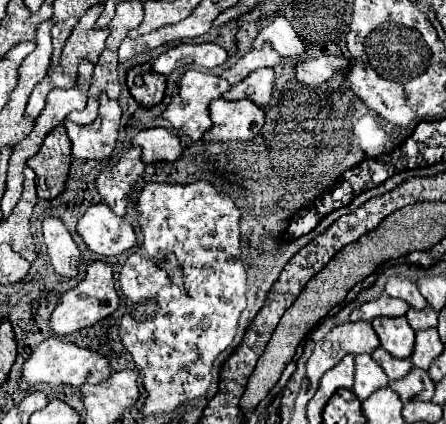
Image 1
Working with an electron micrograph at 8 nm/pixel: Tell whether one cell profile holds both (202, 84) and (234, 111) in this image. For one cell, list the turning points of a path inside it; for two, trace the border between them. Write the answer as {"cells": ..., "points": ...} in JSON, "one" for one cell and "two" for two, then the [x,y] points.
{"cells":"two","points":[[202,139],[202,136],[211,128],[211,120],[209,115],[210,102],[212,102],[212,100],[217,100],[218,98],[222,97]]}

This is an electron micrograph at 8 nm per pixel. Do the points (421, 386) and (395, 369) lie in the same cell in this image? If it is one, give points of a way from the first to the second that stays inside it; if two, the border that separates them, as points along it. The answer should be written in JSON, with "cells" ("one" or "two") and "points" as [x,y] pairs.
{"cells":"two","points":[[389,381],[405,379],[405,377],[409,375],[410,370],[414,367]]}

